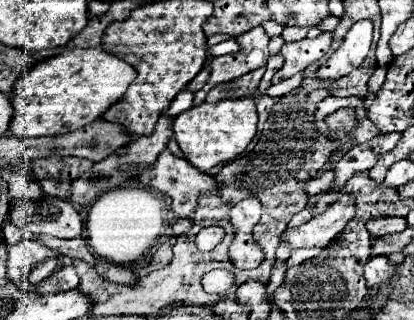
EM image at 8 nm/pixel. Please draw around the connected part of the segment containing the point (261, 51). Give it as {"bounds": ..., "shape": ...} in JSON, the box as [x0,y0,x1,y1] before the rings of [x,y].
{"bounds":[193,26,269,106],"shape":[[[257,26],[251,32],[245,32],[245,34],[237,36],[235,42],[239,44],[239,52],[217,56],[217,58],[211,60],[211,74],[209,74],[205,86],[199,92],[195,92],[195,98],[193,98],[195,106],[205,102],[207,92],[215,84],[229,82],[233,78],[249,74],[251,70],[257,70],[257,68],[267,64],[267,58],[269,58],[269,50],[267,50],[269,36],[263,30],[263,26]]]}

